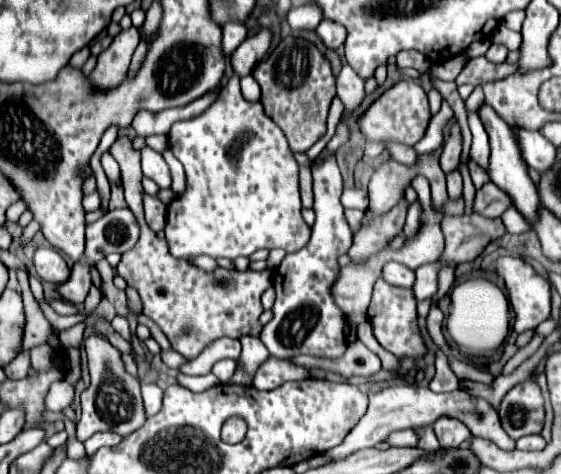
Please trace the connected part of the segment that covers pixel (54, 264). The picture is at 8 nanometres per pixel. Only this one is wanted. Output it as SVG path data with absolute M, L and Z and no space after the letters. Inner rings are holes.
M39 247L35 251L33 265L37 275L47 283L65 283L71 273L65 259L53 247Z

